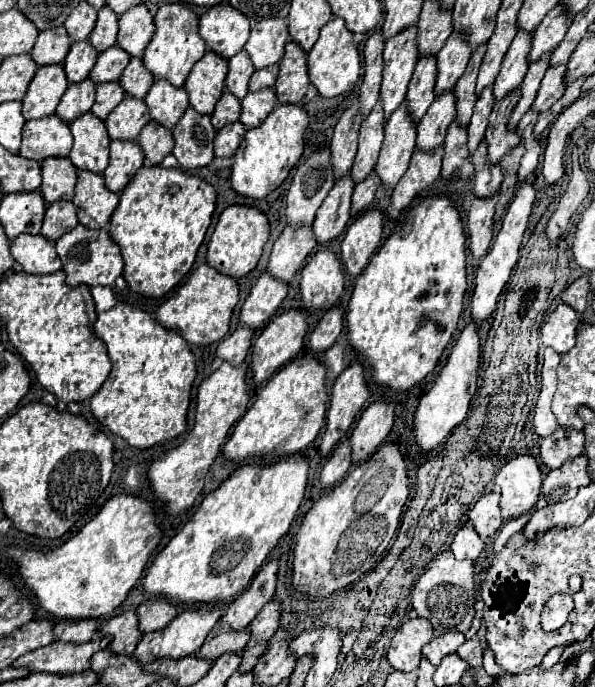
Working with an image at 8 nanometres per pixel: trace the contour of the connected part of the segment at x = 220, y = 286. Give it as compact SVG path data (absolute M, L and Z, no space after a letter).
M200 265L196 267L188 281L178 287L156 311L156 319L158 323L162 323L164 327L178 331L190 345L208 345L212 341L224 339L224 335L228 333L228 325L230 325L230 317L232 311L236 307L240 299L240 287L238 281L222 275L220 271L216 271L210 265Z

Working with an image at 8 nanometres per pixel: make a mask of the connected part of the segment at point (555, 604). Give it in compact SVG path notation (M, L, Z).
M556 593L554 597L550 597L550 601L544 607L542 625L546 627L546 631L554 631L556 627L560 627L560 625L566 623L570 611L572 611L572 597L564 595L564 593L562 595Z

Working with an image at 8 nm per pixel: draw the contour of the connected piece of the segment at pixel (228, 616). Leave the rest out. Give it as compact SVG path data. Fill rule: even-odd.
M270 561L268 565L264 565L248 585L248 589L228 605L226 613L220 617L220 625L226 625L230 631L244 629L272 599L276 587L276 571L278 561Z

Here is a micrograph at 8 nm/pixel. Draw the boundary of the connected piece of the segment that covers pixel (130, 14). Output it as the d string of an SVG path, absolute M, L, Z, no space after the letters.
M144 3L130 7L120 17L120 31L118 31L118 45L128 51L132 57L142 57L144 49L148 47L150 39L154 37L154 17L150 15Z

